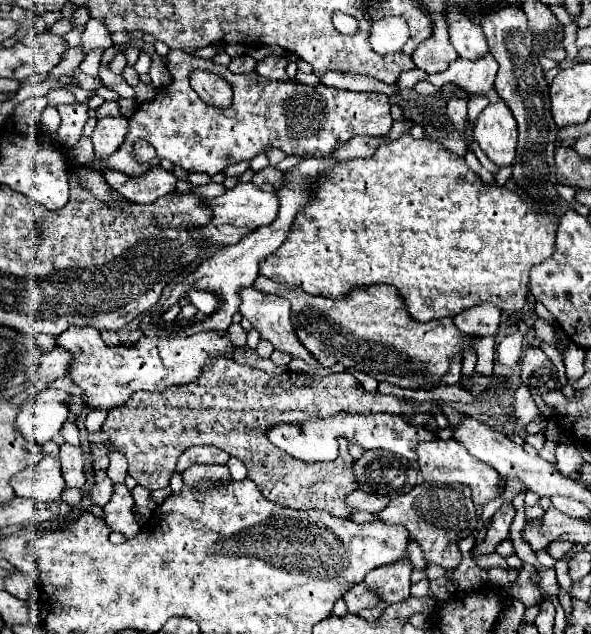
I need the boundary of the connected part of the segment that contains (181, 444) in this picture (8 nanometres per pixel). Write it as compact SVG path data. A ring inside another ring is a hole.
M230 358L210 364L194 384L168 388L166 392L136 392L126 404L108 412L102 432L110 436L108 444L116 444L116 452L126 456L128 474L148 490L170 484L176 462L186 448L208 444L238 456L248 468L248 478L256 482L262 496L270 502L296 510L326 510L348 518L352 510L344 504L344 496L358 486L352 474L354 460L348 454L348 442L338 438L340 456L336 460L304 462L276 448L266 432L278 424L302 424L310 418L336 414L414 414L414 410L414 406L404 404L396 396L366 392L352 374L310 376L286 370L280 376L268 376L258 368L236 364Z

